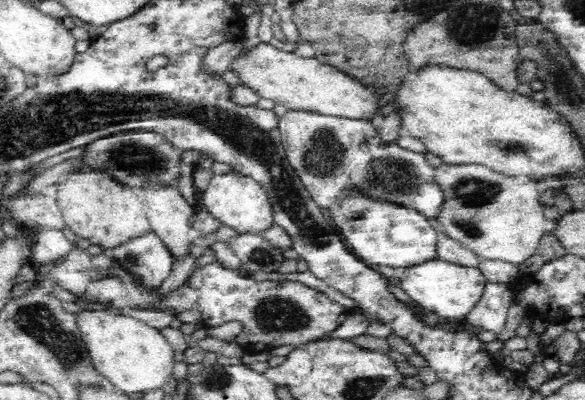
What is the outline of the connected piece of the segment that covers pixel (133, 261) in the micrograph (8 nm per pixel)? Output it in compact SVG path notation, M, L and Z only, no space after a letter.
M153 230L131 236L111 251L111 255L149 288L159 288L170 274L173 254Z

